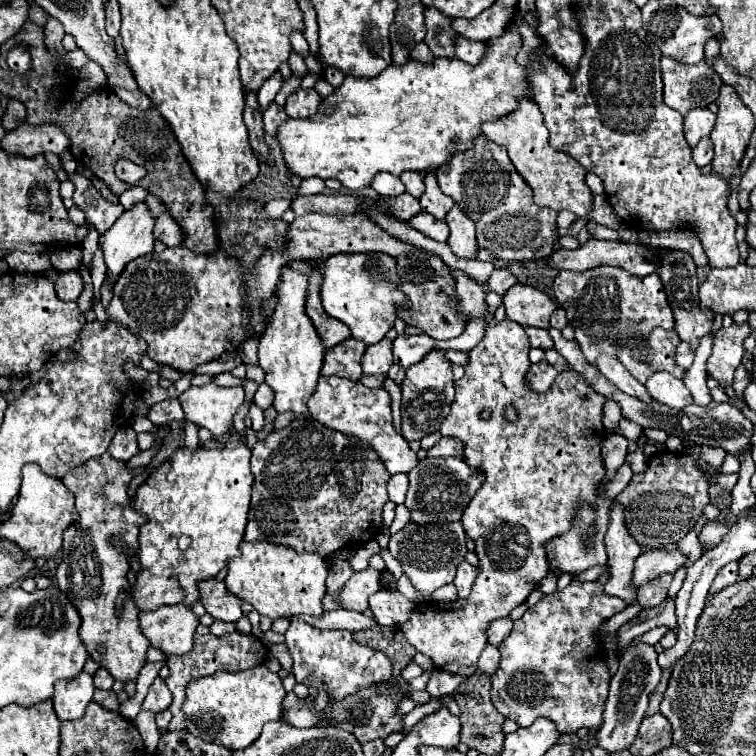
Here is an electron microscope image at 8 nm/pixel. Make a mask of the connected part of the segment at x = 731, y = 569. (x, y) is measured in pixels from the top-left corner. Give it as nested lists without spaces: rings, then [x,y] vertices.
[[[728,562],[728,564],[716,574],[716,578],[714,578],[708,594],[714,596],[714,594],[718,594],[722,588],[734,584],[736,580],[738,580],[738,562]]]

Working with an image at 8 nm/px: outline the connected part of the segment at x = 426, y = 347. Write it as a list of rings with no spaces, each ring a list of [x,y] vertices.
[[[400,334],[394,340],[394,362],[406,370],[412,364],[420,362],[432,350],[434,350],[434,340],[430,336],[426,336],[426,334],[422,334],[422,336]]]

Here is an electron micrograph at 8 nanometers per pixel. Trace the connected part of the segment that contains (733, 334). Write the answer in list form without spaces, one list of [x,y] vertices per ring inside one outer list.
[[[732,324],[730,328],[720,328],[714,336],[712,356],[706,362],[706,372],[718,380],[724,390],[734,382],[734,372],[742,364],[744,340],[750,336],[750,324]]]

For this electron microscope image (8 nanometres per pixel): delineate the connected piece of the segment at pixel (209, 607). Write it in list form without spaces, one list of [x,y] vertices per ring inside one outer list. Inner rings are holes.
[[[212,578],[212,580],[204,580],[198,584],[200,590],[200,602],[204,604],[206,612],[222,622],[238,622],[246,610],[244,610],[244,602],[240,598],[236,598],[232,592],[228,592],[228,588],[224,586],[224,582]]]

